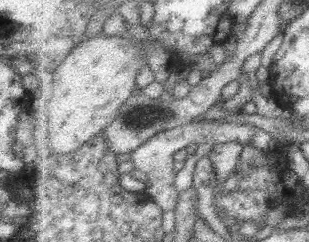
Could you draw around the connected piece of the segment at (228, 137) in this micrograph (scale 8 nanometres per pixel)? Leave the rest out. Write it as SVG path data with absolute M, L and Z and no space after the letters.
M234 121L229 123L199 122L183 125L155 135L132 154L131 160L134 162L135 168L148 174L149 192L154 195L154 199L159 204L163 205L165 212L176 210L181 194L176 188L178 170L175 169L175 156L177 152L181 152L185 148L194 149L195 146L210 141L214 141L216 145L233 141L252 145L252 140L258 130L260 128L253 124L241 124Z

